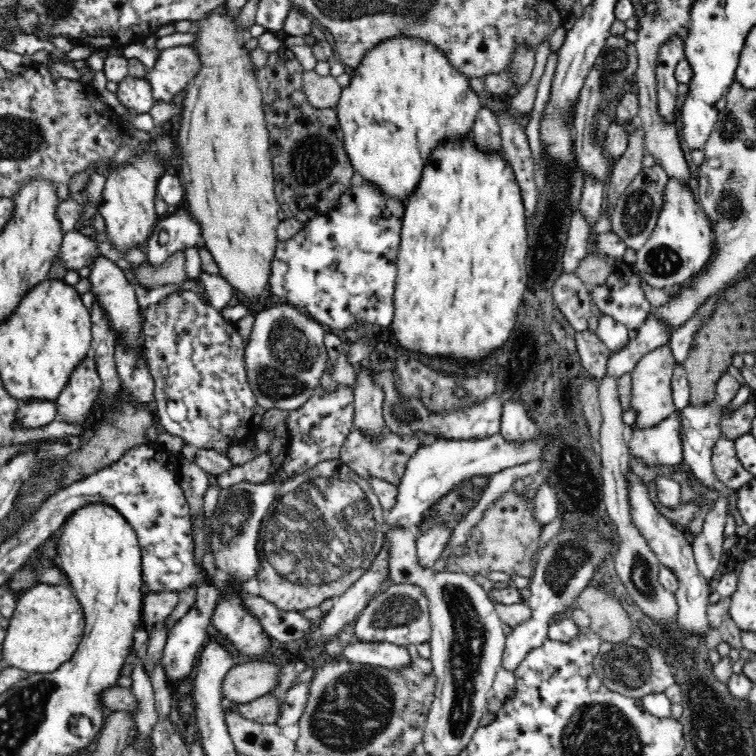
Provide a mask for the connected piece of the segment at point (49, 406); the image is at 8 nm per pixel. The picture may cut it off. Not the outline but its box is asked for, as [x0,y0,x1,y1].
[16,397,58,427]

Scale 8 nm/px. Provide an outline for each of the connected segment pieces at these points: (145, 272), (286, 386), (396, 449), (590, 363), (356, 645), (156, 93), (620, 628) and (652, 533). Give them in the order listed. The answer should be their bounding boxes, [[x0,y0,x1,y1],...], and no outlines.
[[129,251,187,291],[243,302,328,410],[340,428,427,487],[576,330,611,378],[341,639,412,667],[147,45,198,102],[578,586,634,643],[625,467,711,635]]

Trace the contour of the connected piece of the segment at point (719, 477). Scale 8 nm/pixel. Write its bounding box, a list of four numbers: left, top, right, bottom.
[710,436,754,490]

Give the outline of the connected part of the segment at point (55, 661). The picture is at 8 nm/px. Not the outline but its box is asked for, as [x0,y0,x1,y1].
[3,584,85,674]

